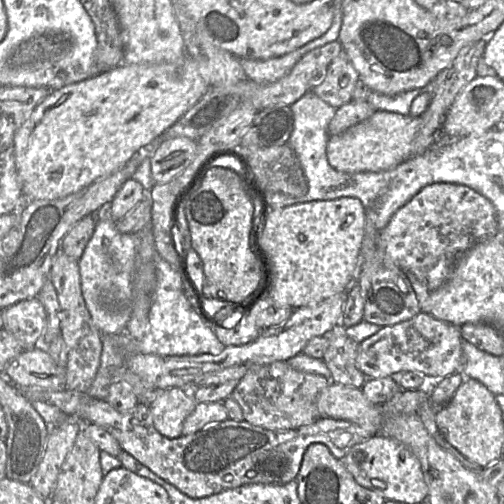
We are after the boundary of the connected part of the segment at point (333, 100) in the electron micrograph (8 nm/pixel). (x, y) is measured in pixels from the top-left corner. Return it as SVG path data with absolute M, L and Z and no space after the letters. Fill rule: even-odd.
M343 50L329 64L323 82L311 91L337 109L353 100L352 93L357 80L358 73Z

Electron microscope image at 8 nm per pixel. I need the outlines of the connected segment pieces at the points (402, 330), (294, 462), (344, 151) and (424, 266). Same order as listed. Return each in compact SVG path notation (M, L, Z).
M420 312L410 320L382 327L359 343L356 367L368 378L378 379L416 372L427 381L437 381L462 369L462 335L460 327Z
M431 385L417 390L402 390L393 398L380 405L381 412L371 421L363 424L347 420L322 417L316 422L292 430L272 431L251 425L243 421L227 418L225 421L206 426L191 435L182 435L169 439L161 435L154 427L150 407L142 402L129 412L119 412L106 400L91 397L88 392L75 390L48 390L38 386L17 387L30 402L42 401L58 407L65 415L77 416L85 423L96 424L107 430L119 443L122 451L131 454L137 461L149 468L156 475L174 485L182 493L191 498L204 498L227 489L237 488L247 484L286 484L297 477L303 455L306 449L314 443L325 445L336 459L343 459L356 444L368 438L379 435L383 418L418 414L420 406L431 401Z
M376 111L343 133L329 137L326 155L329 164L339 172L380 172L394 169L413 156L413 140L419 129L419 117Z
M433 183L421 189L408 203L398 209L390 219L389 223L379 230L380 248L386 252L390 259L400 268L405 274L412 274L421 282L424 282L430 291L433 291L443 285L451 276L454 267L460 258L469 251L473 246L483 241L486 241L499 234L498 220L496 209L486 197L473 190L472 188L454 183Z

